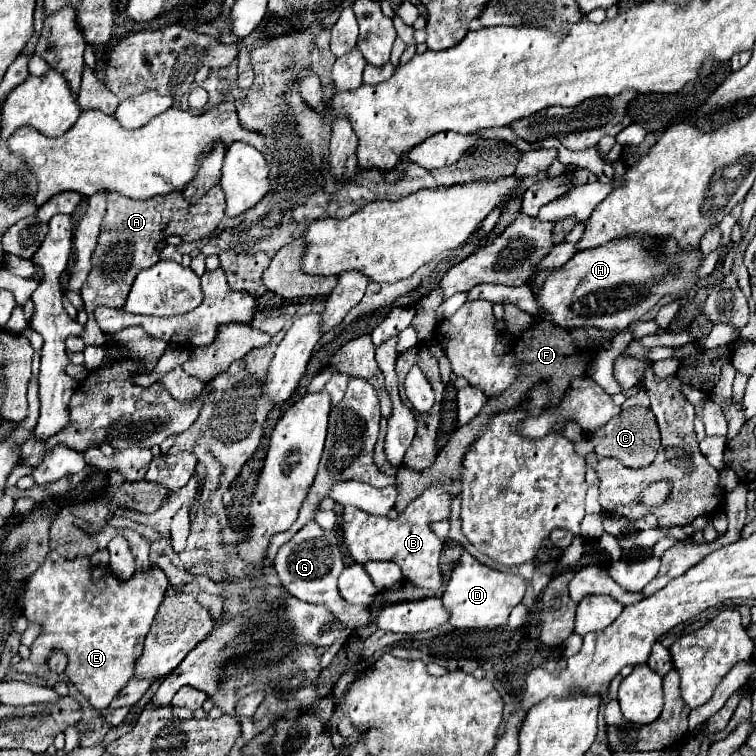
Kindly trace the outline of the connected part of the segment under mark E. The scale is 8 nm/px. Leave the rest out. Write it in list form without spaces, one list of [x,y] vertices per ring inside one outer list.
[[[48,555],[40,569],[28,577],[26,593],[24,593],[24,615],[28,621],[36,621],[42,625],[42,633],[32,643],[32,663],[46,663],[54,649],[62,649],[68,655],[66,675],[80,689],[84,697],[94,705],[94,709],[104,711],[110,707],[112,699],[120,693],[120,689],[132,679],[132,663],[142,653],[144,637],[152,625],[156,609],[164,599],[168,587],[166,575],[158,567],[150,567],[146,571],[136,571],[128,581],[120,581],[112,575],[108,567],[92,567],[88,557],[76,557],[72,561],[62,555]]]

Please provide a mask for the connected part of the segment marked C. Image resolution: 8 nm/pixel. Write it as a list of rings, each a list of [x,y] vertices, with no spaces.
[[[628,407],[628,409],[622,409],[620,415],[616,415],[606,425],[592,431],[590,441],[594,443],[594,453],[600,459],[614,457],[622,461],[626,467],[640,469],[640,467],[648,467],[654,461],[660,447],[660,431],[658,431],[654,413],[648,407]]]

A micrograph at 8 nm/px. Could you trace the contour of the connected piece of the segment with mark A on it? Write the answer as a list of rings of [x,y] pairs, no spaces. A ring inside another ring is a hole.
[[[214,185],[198,203],[188,203],[182,191],[174,191],[168,195],[156,195],[150,199],[130,199],[120,193],[108,195],[108,211],[104,217],[100,241],[94,253],[92,271],[82,285],[82,299],[84,309],[88,313],[88,323],[84,325],[84,331],[80,339],[84,343],[92,345],[108,345],[108,335],[100,333],[96,321],[94,321],[94,309],[98,305],[124,305],[124,297],[128,295],[128,289],[140,269],[152,267],[158,263],[158,251],[156,245],[164,241],[170,235],[182,237],[182,241],[198,241],[202,237],[208,237],[216,225],[224,217],[224,191],[220,185]]]

